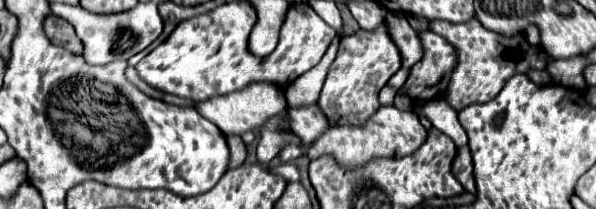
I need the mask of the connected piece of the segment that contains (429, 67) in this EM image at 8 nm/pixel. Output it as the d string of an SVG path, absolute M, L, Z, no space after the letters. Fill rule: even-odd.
M430 30L419 32L419 37L423 41L425 55L411 69L403 91L413 99L431 99L433 95L437 95L437 91L447 89L449 75L457 61L457 53L443 37Z

